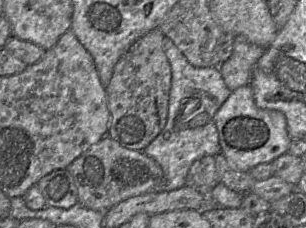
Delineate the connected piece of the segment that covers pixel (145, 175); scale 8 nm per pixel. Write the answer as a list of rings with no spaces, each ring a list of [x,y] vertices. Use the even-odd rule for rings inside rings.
[[[108,134],[77,157],[68,168],[77,188],[78,202],[95,211],[105,212],[134,196],[166,191],[159,164],[143,151],[128,149]]]

